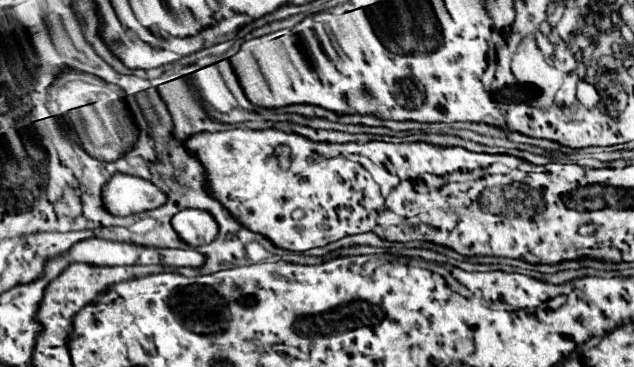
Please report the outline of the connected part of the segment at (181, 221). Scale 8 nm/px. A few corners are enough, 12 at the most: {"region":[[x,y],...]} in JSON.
{"region":[[184,209],[172,217],[190,247],[212,243],[218,225],[208,211]]}

